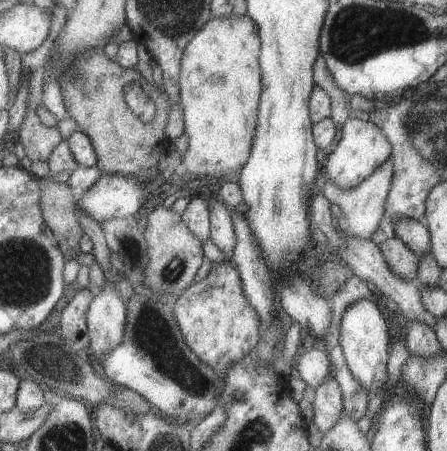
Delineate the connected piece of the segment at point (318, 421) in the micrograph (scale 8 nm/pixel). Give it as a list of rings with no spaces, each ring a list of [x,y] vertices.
[[[332,375],[315,389],[312,403],[314,416],[311,421],[322,433],[327,433],[342,414],[342,393]]]

